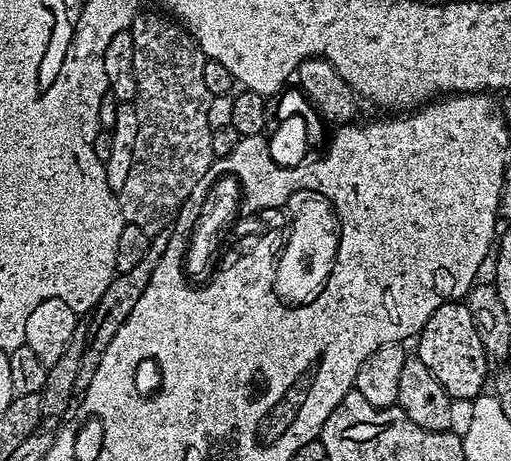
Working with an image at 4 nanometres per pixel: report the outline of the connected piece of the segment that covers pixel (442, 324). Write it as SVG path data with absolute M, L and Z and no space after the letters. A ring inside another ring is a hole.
M461 301L443 303L443 307L439 307L439 311L435 311L431 319L427 319L415 338L415 344L416 357L427 363L427 371L431 371L431 375L435 375L439 383L443 383L450 398L469 403L483 393L491 361L485 356L485 348L479 339L479 331L468 304Z

